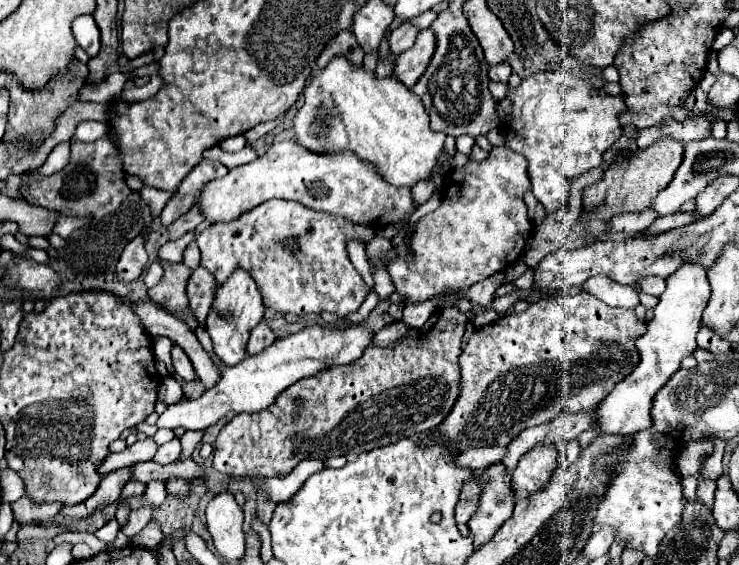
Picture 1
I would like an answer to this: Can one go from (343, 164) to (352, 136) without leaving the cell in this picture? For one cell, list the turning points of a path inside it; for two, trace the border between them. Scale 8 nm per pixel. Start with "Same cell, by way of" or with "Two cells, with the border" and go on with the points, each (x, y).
Two cells, with the border (307, 150), (312, 153), (330, 155), (349, 152), (349, 154), (354, 154), (357, 160), (366, 162), (373, 168), (375, 174), (381, 178)

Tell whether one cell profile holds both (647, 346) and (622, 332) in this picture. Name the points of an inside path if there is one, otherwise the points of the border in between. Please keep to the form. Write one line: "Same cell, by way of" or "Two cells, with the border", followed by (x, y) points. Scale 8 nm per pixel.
Two cells, with the border (633, 370), (633, 368), (636, 368), (637, 360), (639, 360), (639, 354), (637, 354), (634, 343), (638, 337), (645, 333), (646, 322)

